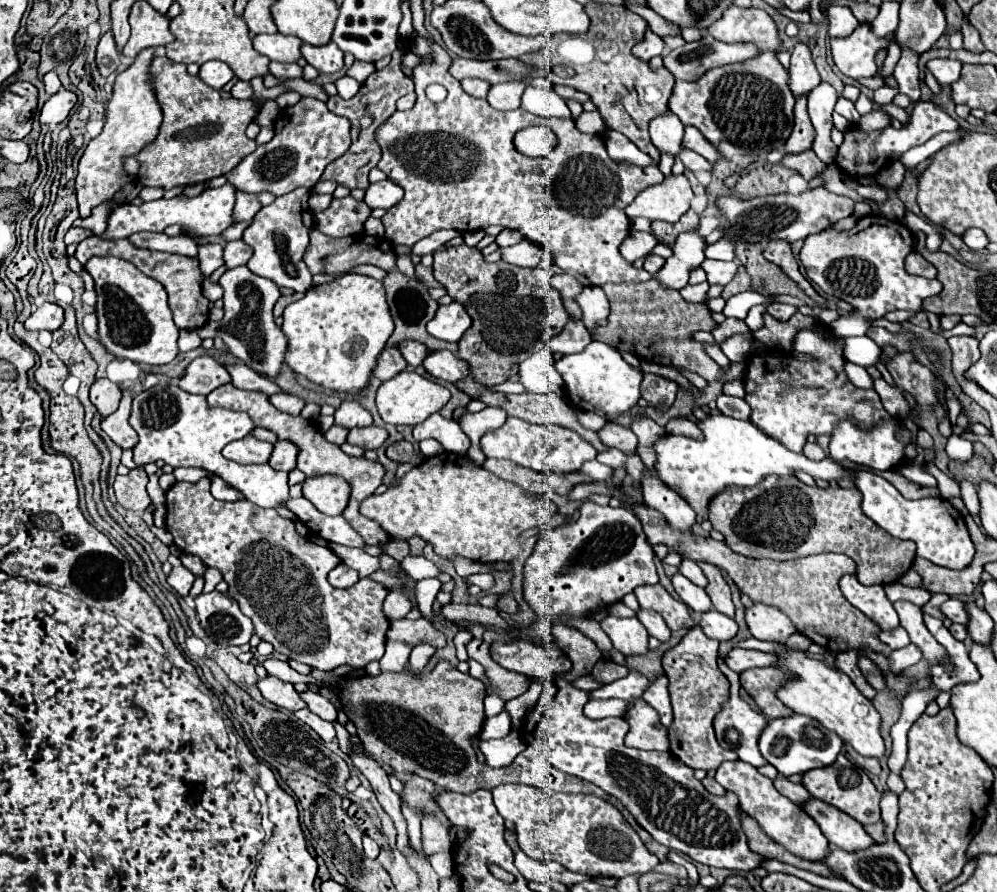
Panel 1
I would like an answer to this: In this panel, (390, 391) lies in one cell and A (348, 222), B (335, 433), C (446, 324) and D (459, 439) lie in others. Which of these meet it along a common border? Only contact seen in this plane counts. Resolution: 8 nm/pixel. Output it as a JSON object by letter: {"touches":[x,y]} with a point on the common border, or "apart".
{"A":"apart","B":"apart","C":"apart","D":{"touches":[426,418]}}

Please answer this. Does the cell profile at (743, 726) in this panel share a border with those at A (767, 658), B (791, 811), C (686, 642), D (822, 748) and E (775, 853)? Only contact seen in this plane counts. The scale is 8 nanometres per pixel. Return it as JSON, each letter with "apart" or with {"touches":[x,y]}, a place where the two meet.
{"A":{"touches":[730,668]},"B":{"touches":[747,763]},"C":{"touches":[721,709]},"D":{"touches":[758,743]},"E":"apart"}

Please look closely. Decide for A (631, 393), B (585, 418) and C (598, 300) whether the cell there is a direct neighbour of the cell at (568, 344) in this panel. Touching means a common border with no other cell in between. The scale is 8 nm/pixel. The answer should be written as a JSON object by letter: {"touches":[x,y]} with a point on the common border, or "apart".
{"A":{"touches":[578,351]},"B":"apart","C":{"touches":[585,327]}}

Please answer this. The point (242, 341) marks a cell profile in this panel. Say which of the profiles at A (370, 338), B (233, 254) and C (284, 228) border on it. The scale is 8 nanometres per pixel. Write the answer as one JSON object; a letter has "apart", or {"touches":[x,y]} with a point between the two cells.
{"A":{"touches":[285,343]},"B":{"touches":[236,266]},"C":{"touches":[262,276]}}

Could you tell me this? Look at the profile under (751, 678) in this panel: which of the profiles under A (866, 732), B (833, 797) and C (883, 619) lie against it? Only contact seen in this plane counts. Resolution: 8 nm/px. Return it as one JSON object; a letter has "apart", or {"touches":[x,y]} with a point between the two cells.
{"A":{"touches":[782,686]},"B":"apart","C":"apart"}

